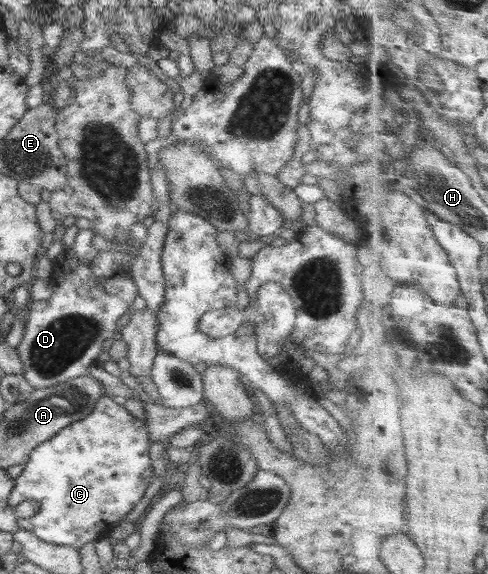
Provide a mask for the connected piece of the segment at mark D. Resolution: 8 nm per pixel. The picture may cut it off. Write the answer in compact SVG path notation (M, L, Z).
M80 229L71 247L56 252L51 297L48 300L31 300L26 307L26 329L17 347L17 354L24 368L23 376L34 389L51 388L67 379L89 375L88 366L96 363L97 357L110 343L120 339L120 326L139 295L131 267L140 253L140 243L129 243L118 250L100 252L94 248L93 236L92 229Z

